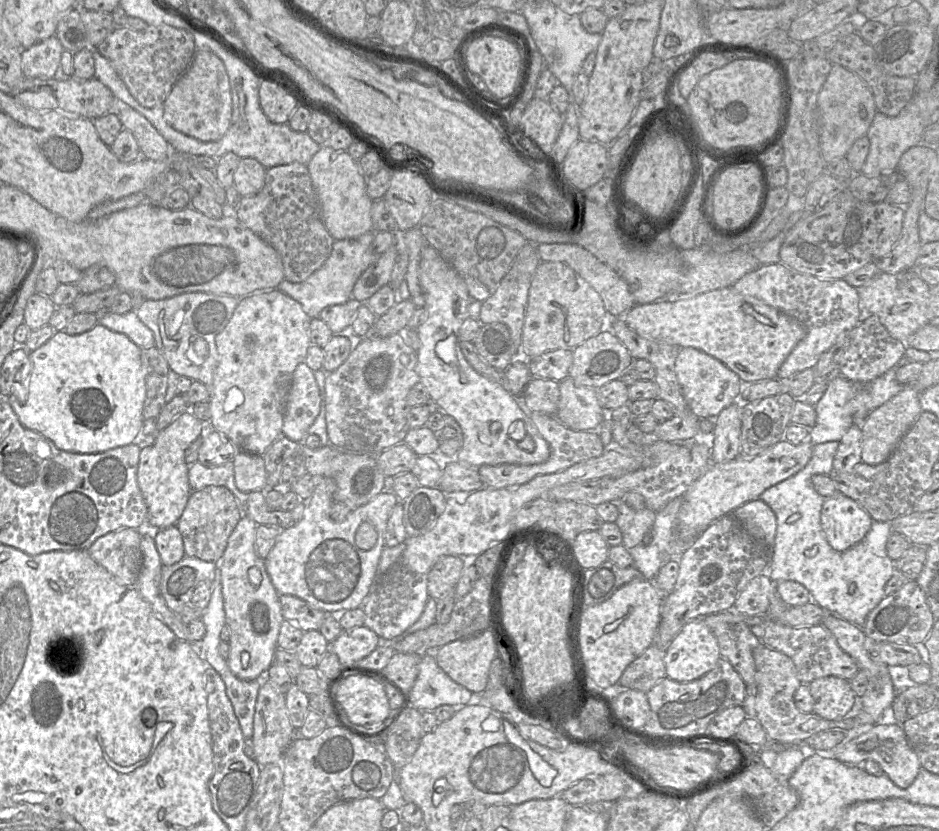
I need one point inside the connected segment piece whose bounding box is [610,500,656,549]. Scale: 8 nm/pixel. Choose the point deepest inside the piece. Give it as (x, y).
(634, 524)

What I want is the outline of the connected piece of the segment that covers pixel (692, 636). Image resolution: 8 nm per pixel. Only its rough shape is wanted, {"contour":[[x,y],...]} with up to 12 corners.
{"contour":[[703,618],[665,649],[666,676],[690,682],[721,658]]}

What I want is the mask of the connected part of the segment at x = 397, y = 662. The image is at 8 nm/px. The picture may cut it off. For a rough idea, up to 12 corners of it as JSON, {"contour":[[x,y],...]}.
{"contour":[[395,653],[378,671],[403,693],[410,691],[422,654]]}

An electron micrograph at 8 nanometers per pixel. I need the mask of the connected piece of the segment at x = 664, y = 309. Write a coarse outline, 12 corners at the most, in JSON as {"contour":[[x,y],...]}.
{"contour":[[732,287],[634,305],[643,337],[692,347],[744,384],[776,378],[806,335]]}

